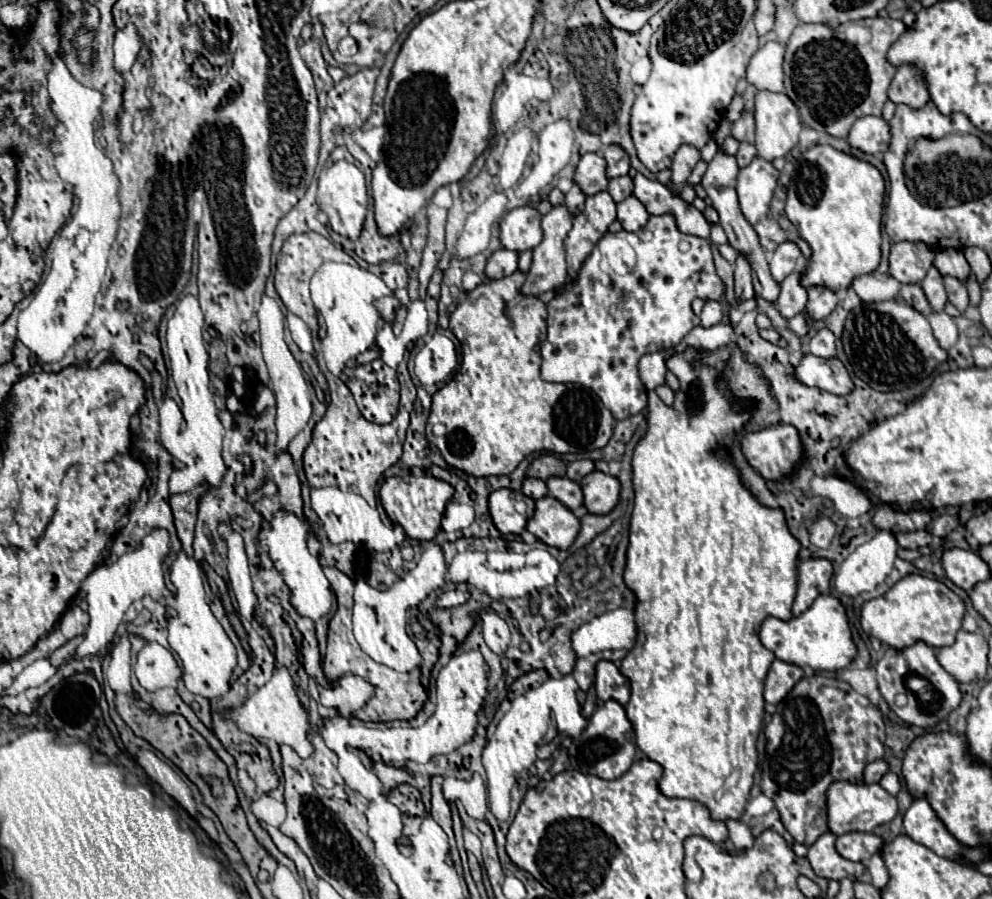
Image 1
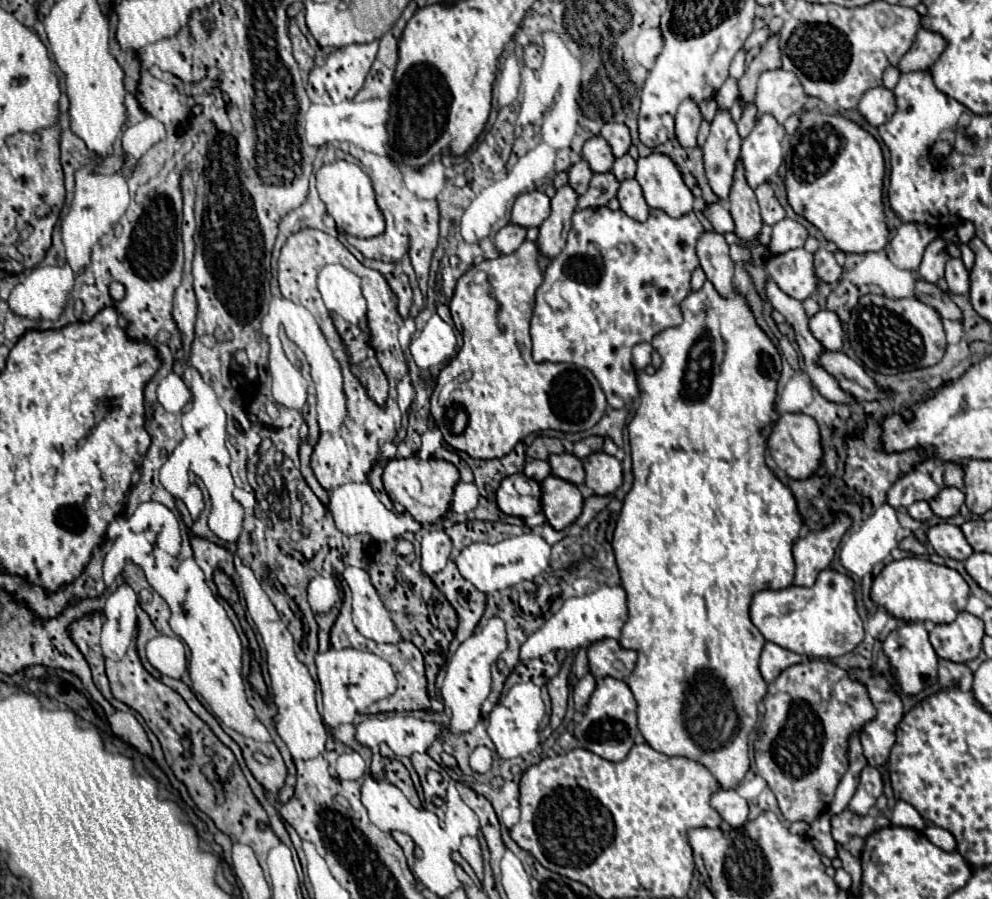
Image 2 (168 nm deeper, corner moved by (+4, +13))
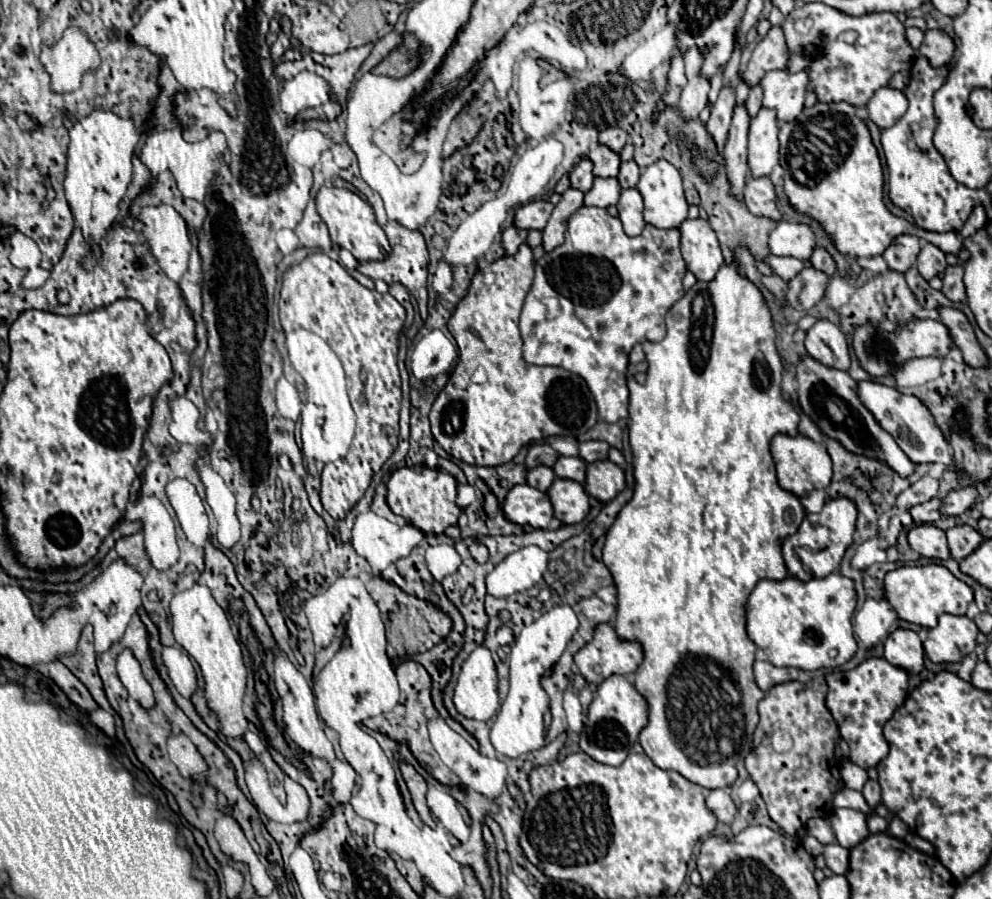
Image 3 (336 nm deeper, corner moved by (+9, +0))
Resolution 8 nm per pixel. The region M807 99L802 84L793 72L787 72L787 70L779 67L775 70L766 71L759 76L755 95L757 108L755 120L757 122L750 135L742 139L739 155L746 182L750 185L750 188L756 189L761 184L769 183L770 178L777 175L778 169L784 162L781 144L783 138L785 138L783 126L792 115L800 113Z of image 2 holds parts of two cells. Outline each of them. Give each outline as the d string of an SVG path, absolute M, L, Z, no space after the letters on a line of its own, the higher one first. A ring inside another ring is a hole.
M781 67L766 71L757 82L755 120L768 114L784 126L792 115L800 113L807 99L802 84L793 72Z
M764 114L749 136L742 139L739 159L743 164L747 184L756 189L769 183L784 162L782 150L785 131L774 117Z

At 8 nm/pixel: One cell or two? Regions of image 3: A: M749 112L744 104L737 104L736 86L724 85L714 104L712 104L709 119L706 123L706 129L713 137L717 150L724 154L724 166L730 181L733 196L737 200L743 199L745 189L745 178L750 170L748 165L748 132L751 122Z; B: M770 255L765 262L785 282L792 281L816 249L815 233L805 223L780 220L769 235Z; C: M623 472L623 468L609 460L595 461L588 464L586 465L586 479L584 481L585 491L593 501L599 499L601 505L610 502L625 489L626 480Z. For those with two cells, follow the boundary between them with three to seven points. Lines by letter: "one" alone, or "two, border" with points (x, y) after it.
A: two, border (736, 103), (732, 110), (722, 152)
B: two, border (770, 254), (794, 256), (803, 261)
C: one

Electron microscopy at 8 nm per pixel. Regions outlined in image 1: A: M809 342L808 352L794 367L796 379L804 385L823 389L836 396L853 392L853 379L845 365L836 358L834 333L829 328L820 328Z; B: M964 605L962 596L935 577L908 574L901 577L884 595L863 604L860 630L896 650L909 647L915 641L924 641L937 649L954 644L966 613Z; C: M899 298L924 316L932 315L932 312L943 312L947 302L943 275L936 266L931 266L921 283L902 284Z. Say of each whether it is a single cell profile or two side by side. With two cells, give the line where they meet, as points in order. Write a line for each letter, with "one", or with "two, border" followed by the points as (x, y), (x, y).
A: two, border (808, 352), (826, 358), (835, 357)
B: one
C: two, border (918, 284), (921, 286), (926, 301), (933, 311)

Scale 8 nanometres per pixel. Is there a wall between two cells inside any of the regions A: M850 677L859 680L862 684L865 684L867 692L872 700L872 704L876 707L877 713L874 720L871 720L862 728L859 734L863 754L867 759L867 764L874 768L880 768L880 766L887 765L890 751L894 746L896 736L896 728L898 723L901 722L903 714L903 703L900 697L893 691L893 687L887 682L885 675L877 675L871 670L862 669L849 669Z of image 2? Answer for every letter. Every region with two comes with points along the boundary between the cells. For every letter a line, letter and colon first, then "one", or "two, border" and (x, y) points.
A: one

